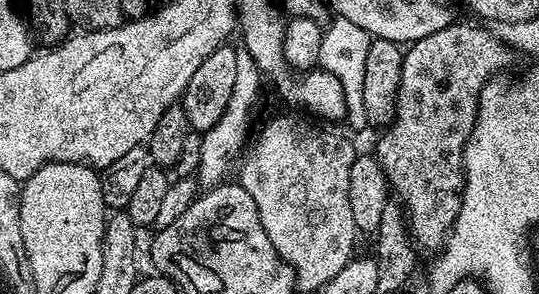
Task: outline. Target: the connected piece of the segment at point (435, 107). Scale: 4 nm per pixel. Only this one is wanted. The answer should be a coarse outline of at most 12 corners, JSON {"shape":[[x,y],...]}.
{"shape":[[454,23],[404,50],[377,162],[421,251],[465,187],[482,87],[515,57]]}

